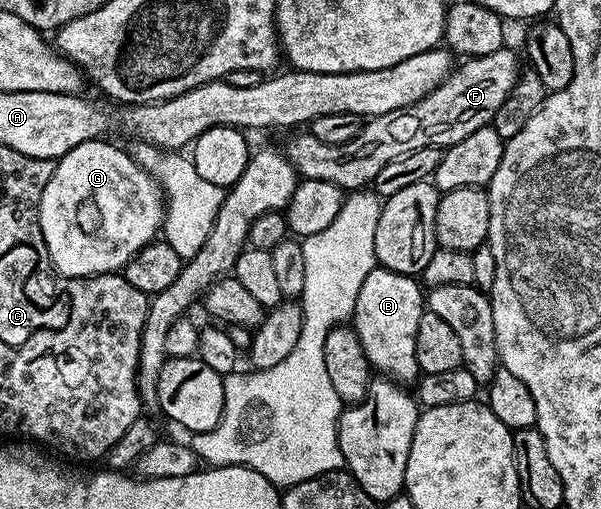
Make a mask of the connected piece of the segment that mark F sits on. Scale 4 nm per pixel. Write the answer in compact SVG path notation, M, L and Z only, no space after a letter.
M504 46L492 54L471 56L463 59L451 71L450 77L444 82L440 82L440 86L436 86L436 90L432 90L432 94L420 98L420 102L416 102L412 106L404 106L404 110L392 110L392 114L369 117L356 134L356 138L339 144L325 144L320 142L320 138L313 136L309 130L302 130L294 134L299 134L299 136L292 137L284 145L284 151L290 159L290 165L298 171L301 179L332 182L343 190L365 189L367 186L373 185L376 174L380 174L380 170L384 170L384 166L388 166L388 162L425 148L448 149L456 142L468 138L468 134L476 134L476 130L493 125L496 110L500 110L500 106L504 106L508 94L512 94L512 86L516 86L519 71L518 56L510 49L510 46Z

